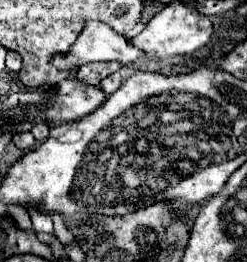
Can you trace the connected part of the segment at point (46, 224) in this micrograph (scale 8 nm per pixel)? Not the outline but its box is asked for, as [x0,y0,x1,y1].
[28,206,54,233]

